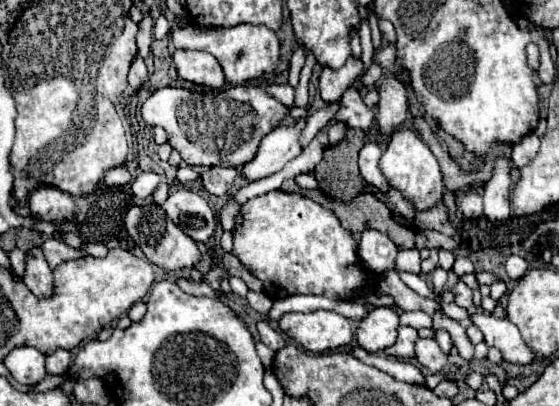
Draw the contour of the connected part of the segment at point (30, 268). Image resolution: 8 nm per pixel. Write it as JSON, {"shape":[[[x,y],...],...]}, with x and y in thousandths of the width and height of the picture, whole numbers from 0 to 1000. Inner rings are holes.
{"shape":[[[55,608],[45,633],[45,677],[41,697],[66,727],[88,732],[95,702],[95,672],[81,643],[81,628],[70,608]]]}

